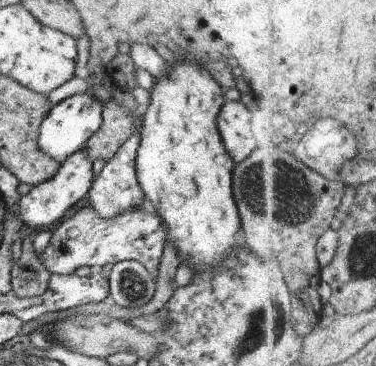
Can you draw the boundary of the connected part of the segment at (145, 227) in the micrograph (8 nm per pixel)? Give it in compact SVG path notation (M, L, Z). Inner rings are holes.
M146 199L141 206L128 208L107 218L101 218L92 206L84 205L66 216L51 232L45 249L39 254L35 253L50 274L71 274L74 269L84 265L92 270L106 270L116 262L136 260L155 279L162 247L167 239L163 221Z

